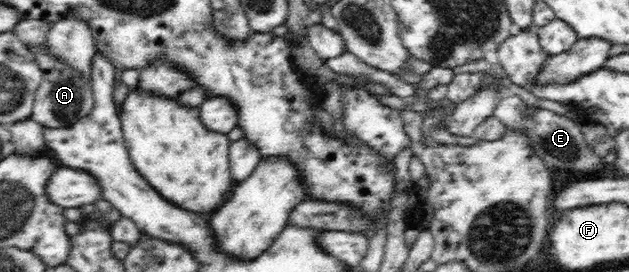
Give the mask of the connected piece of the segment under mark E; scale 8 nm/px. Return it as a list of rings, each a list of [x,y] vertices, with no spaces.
[[[513,95],[510,97],[502,98],[497,105],[497,108],[493,111],[493,116],[499,119],[510,130],[522,130],[528,138],[530,138],[530,144],[536,150],[539,158],[544,160],[544,164],[550,167],[558,167],[558,169],[564,169],[571,173],[596,173],[602,174],[605,168],[611,168],[604,162],[604,158],[600,158],[590,146],[588,142],[584,140],[584,134],[581,130],[581,121],[574,122],[571,118],[563,115],[558,115],[550,110],[537,108],[532,115],[527,113],[525,109],[525,103],[519,96]]]

